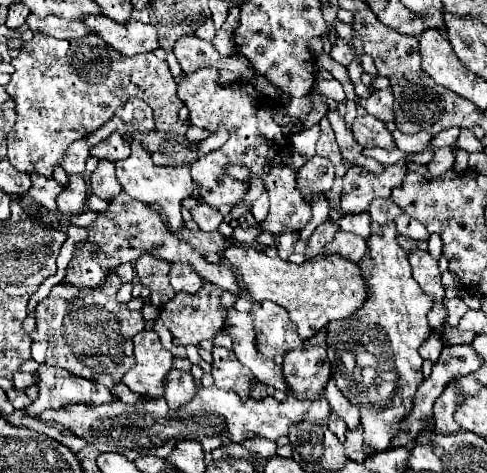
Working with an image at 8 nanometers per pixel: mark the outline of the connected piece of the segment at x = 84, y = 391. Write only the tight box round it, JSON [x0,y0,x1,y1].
[25,365,113,417]

